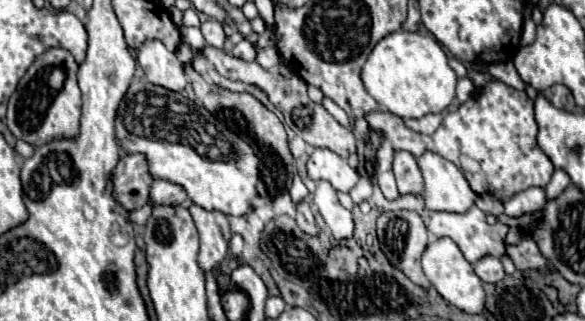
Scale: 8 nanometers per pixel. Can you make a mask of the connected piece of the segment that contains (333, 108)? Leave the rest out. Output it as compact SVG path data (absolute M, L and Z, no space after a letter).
M324 98L322 106L324 106L324 108L326 108L326 110L328 110L328 112L330 112L330 114L332 114L332 116L334 116L334 118L336 118L340 124L342 124L342 126L352 128L352 126L350 126L350 120L348 120L348 114L346 114L346 112L344 112L344 110L342 110L338 104L334 104L330 98Z

